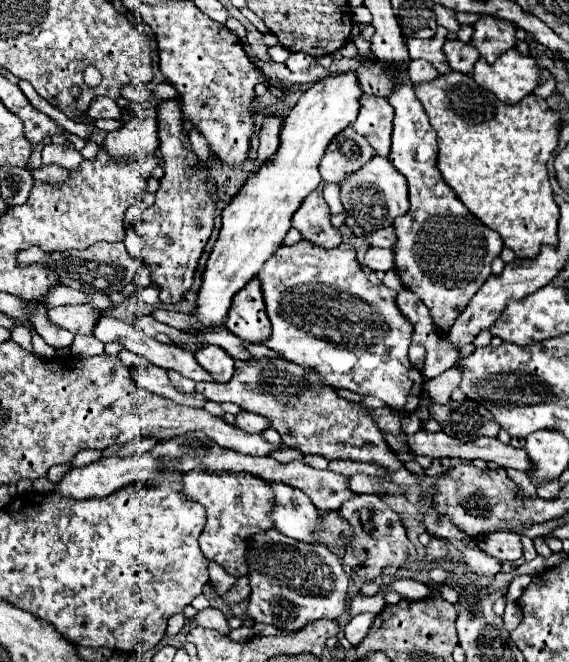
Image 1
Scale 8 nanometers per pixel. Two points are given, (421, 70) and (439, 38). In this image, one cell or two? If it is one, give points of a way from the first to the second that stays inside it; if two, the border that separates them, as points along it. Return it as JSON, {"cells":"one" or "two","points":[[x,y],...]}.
{"cells":"two","points":[[412,60],[422,59],[431,62],[438,69],[439,74]]}

